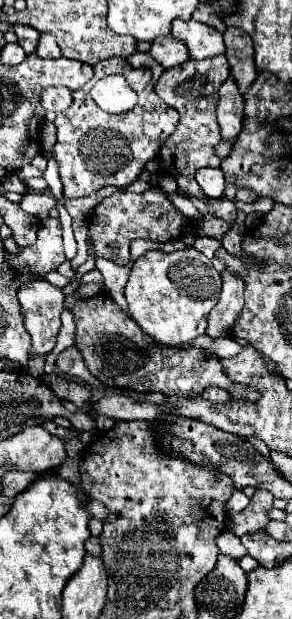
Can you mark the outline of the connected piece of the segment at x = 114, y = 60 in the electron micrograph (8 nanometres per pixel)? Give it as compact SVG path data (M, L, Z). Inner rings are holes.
M109 57L95 67L93 79L81 87L81 91L73 93L73 103L67 111L57 113L55 127L57 127L57 141L53 145L53 155L59 165L59 177L63 183L63 195L67 199L79 199L91 193L97 193L103 187L127 187L131 185L145 163L159 155L165 139L175 131L179 123L179 113L169 107L157 93L151 81L151 69L147 67L131 67L125 57ZM107 75L123 75L129 87L137 93L137 105L121 115L101 111L89 91L95 81Z

